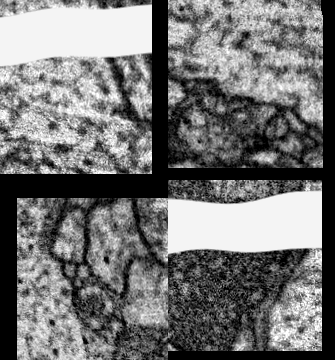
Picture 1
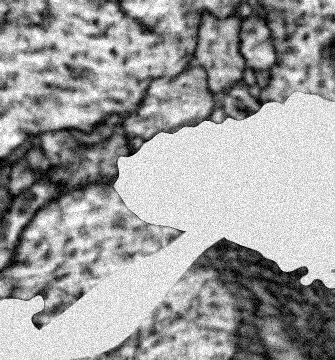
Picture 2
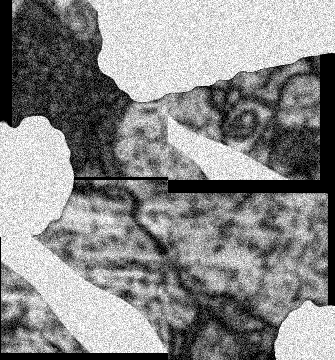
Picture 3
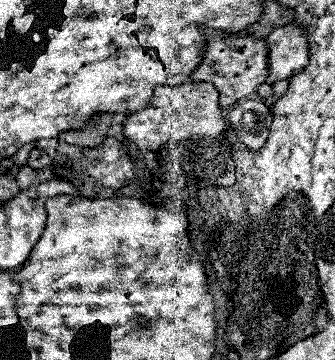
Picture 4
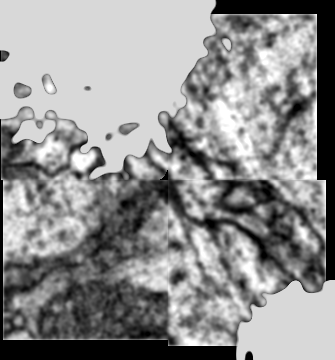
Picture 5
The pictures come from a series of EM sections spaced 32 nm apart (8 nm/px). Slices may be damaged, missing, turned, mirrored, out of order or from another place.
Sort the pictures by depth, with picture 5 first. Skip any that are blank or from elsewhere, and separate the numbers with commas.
5, 2, 1, 4, 3

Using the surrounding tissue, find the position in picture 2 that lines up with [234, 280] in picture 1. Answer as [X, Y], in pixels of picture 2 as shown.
[273, 273]

